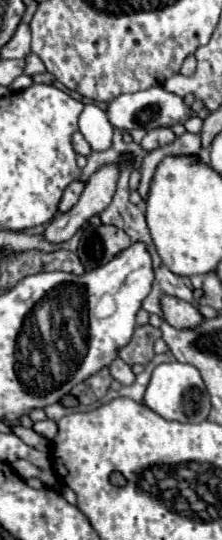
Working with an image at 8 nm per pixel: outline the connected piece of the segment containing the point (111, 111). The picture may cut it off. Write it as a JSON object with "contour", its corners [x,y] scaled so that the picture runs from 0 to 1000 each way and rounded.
{"contour":[[[725,157],[653,165],[653,169],[590,172],[590,176],[536,176],[482,198],[482,213],[491,213],[500,231],[527,235],[527,239],[572,239],[572,243],[626,235],[626,209],[635,209],[635,220],[644,220],[644,239],[662,239],[662,243],[707,239],[707,235],[761,235],[770,239],[806,224],[833,228],[851,217],[887,217],[887,209],[860,206],[860,198],[833,191],[824,180],[761,172],[761,169],[734,169]]]}

